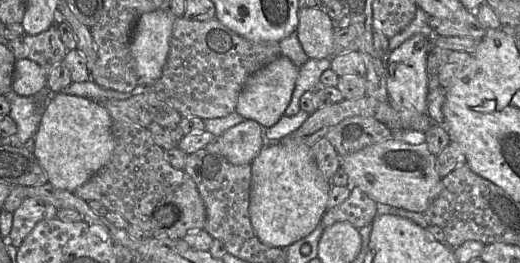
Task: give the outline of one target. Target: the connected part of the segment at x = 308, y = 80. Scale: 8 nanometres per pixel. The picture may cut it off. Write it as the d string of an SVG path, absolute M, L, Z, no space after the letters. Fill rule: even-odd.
M309 58L308 61L299 67L299 73L294 91L290 103L285 110L285 115L293 116L301 110L301 96L306 91L313 91L319 84L321 84L320 77L326 69L330 69L330 65L330 58Z

